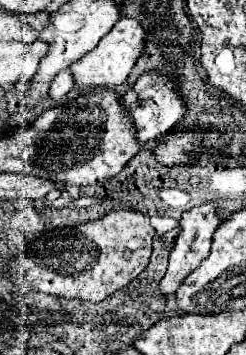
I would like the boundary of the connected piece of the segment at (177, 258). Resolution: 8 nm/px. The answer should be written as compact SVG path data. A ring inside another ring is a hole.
M202 204L202 206L194 206L190 210L186 210L180 218L180 226L182 226L182 232L176 240L176 246L174 250L170 252L170 266L168 266L168 272L166 276L162 278L160 282L160 292L164 296L170 296L178 290L178 286L184 282L184 278L204 260L208 258L210 254L210 244L212 244L212 234L216 232L220 224L220 216L216 212L216 204Z

